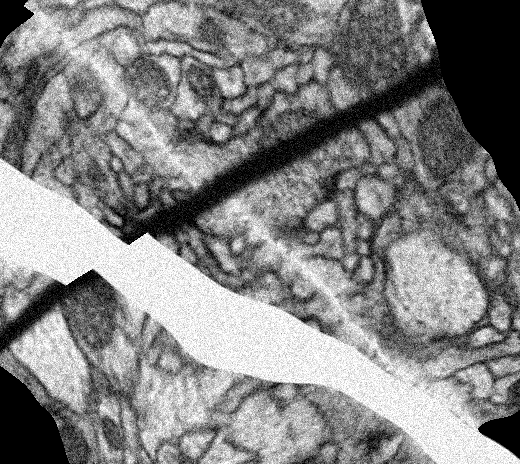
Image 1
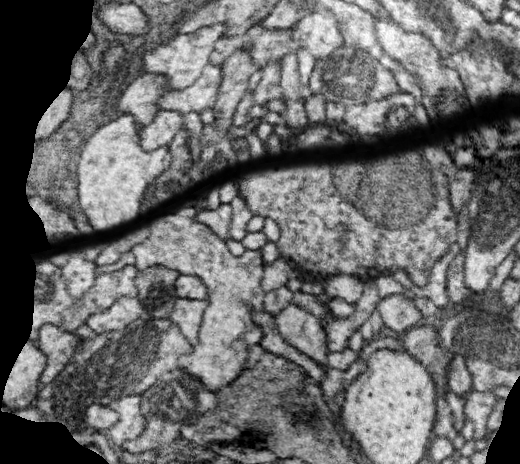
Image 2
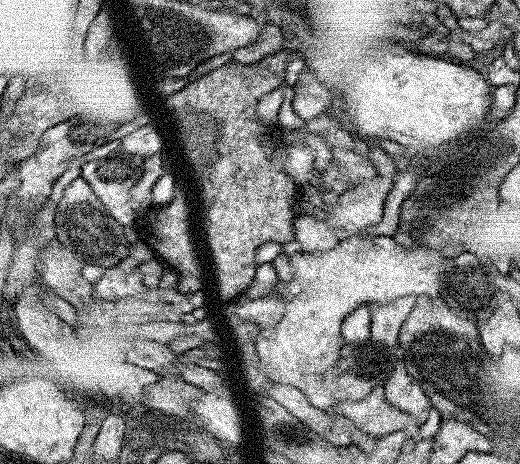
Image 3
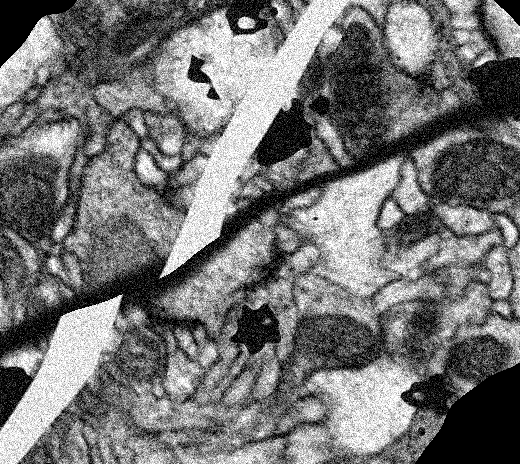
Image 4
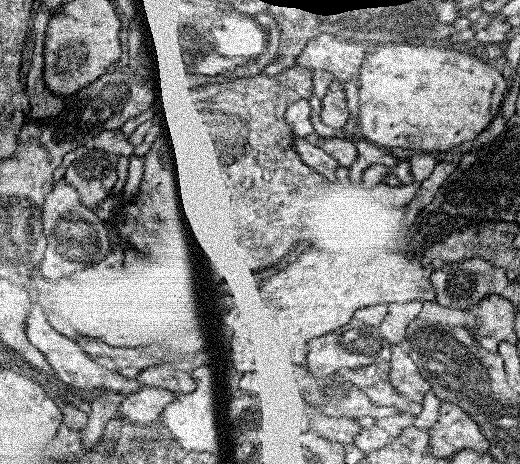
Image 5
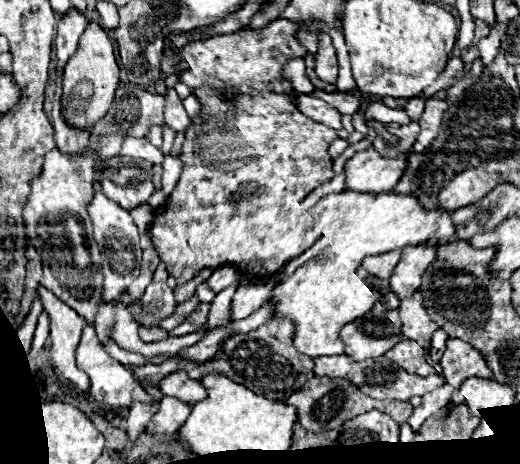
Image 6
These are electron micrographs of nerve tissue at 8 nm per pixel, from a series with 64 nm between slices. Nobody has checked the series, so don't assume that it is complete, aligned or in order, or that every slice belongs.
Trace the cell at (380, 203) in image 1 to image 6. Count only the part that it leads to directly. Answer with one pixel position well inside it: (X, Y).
(327, 66)

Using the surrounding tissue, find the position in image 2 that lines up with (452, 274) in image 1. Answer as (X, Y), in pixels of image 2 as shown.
(411, 419)

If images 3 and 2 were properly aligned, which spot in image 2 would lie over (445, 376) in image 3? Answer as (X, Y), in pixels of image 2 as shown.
(119, 351)

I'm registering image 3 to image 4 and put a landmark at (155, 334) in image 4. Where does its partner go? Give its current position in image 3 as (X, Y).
(125, 239)

